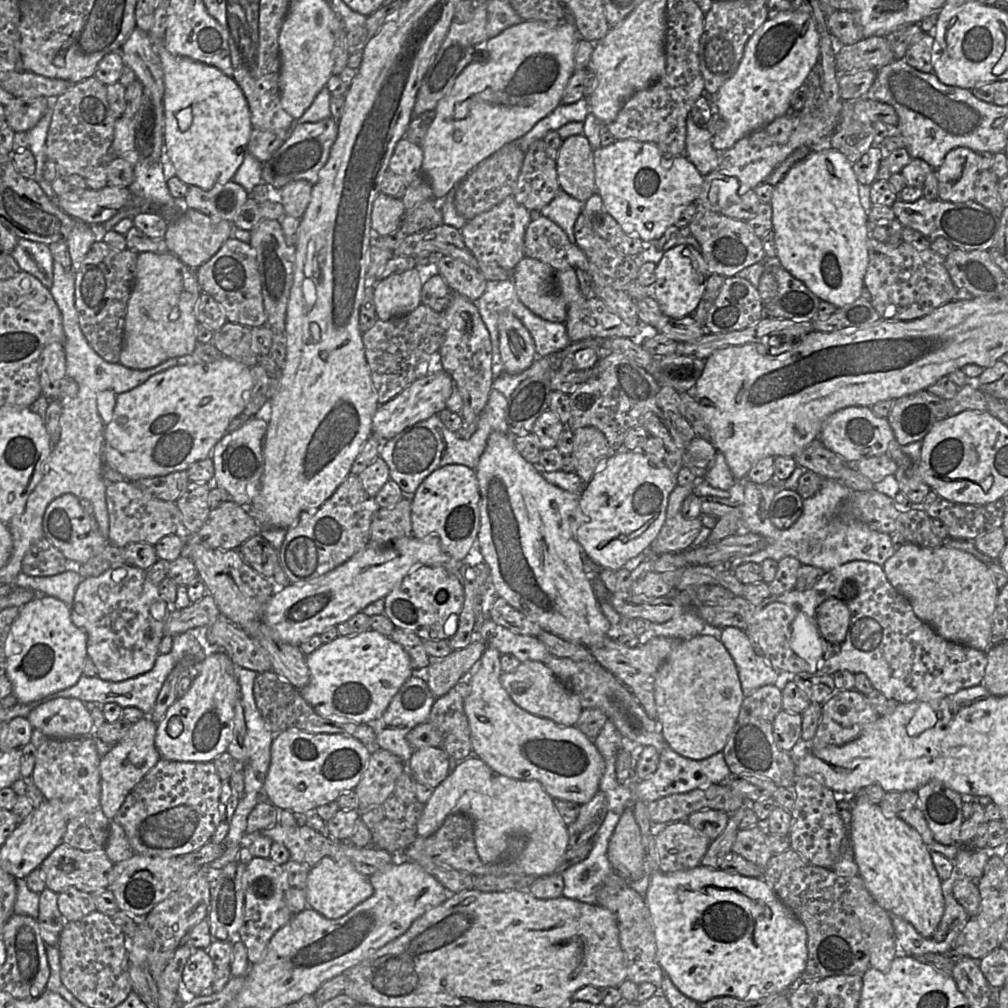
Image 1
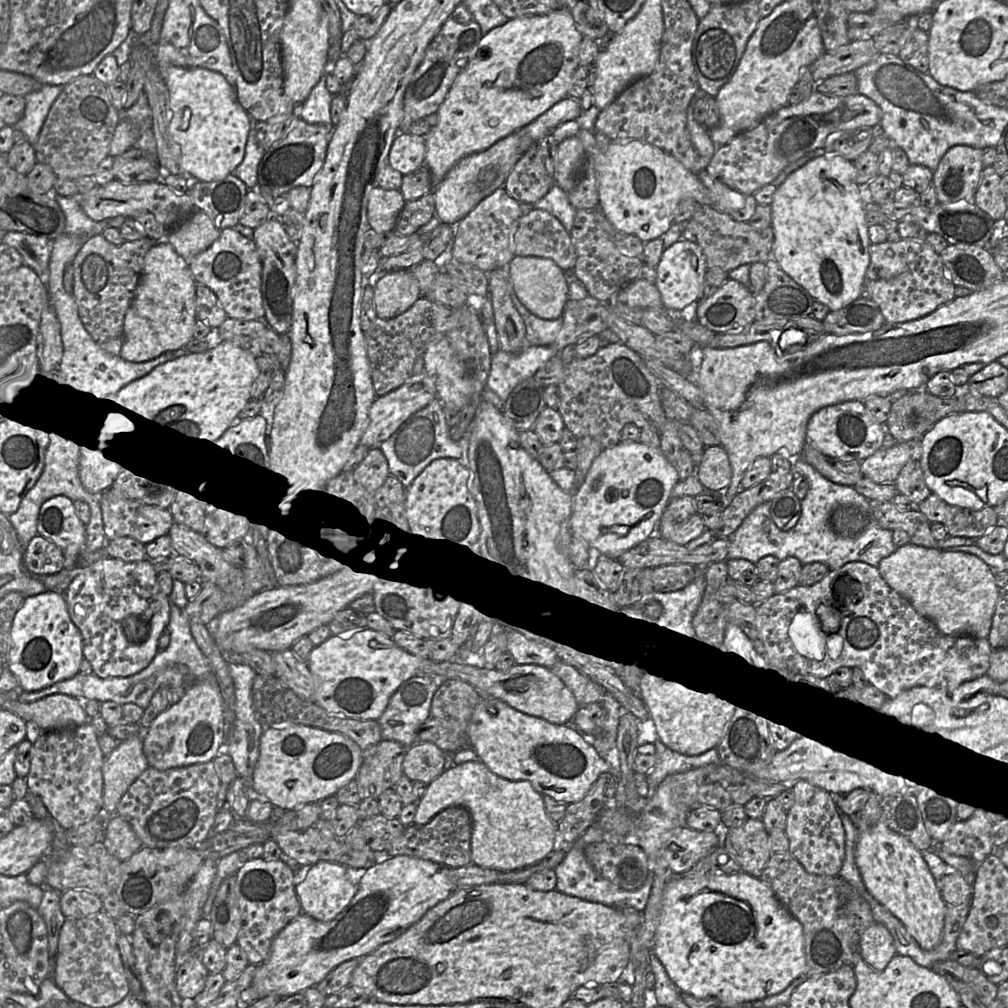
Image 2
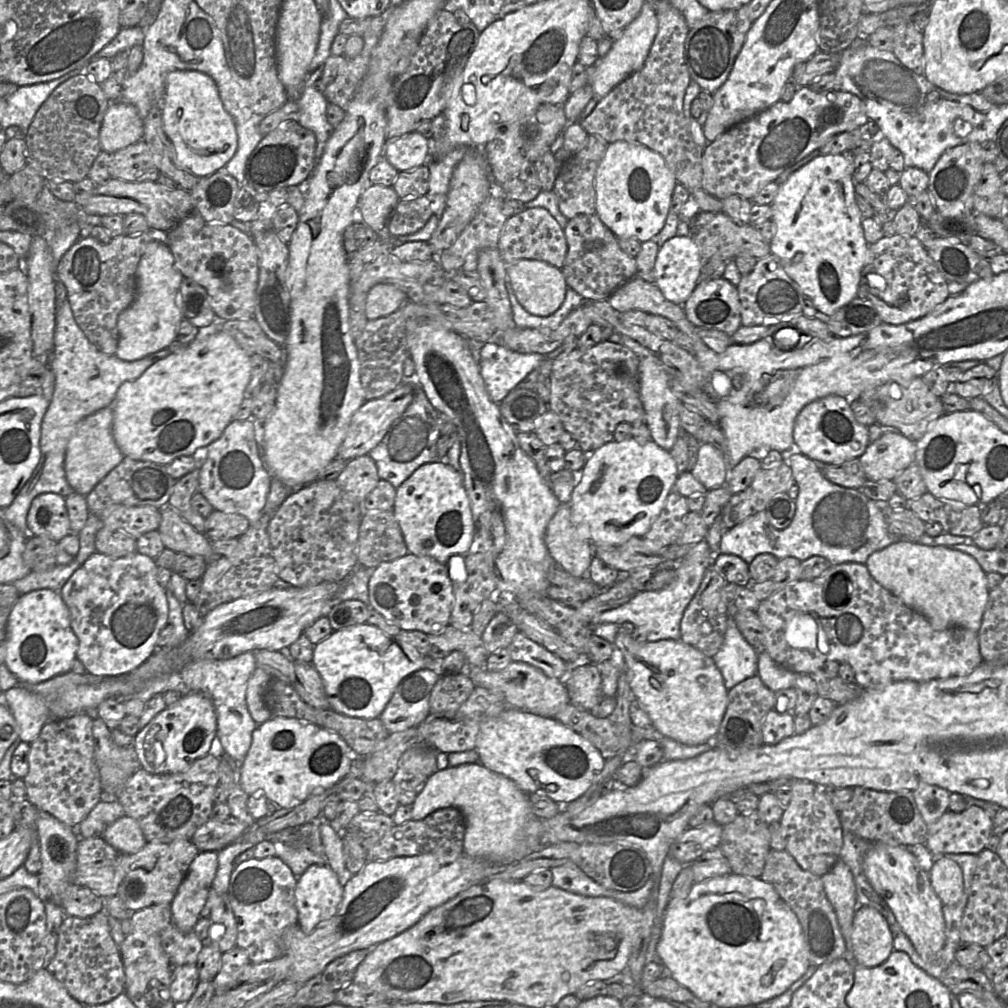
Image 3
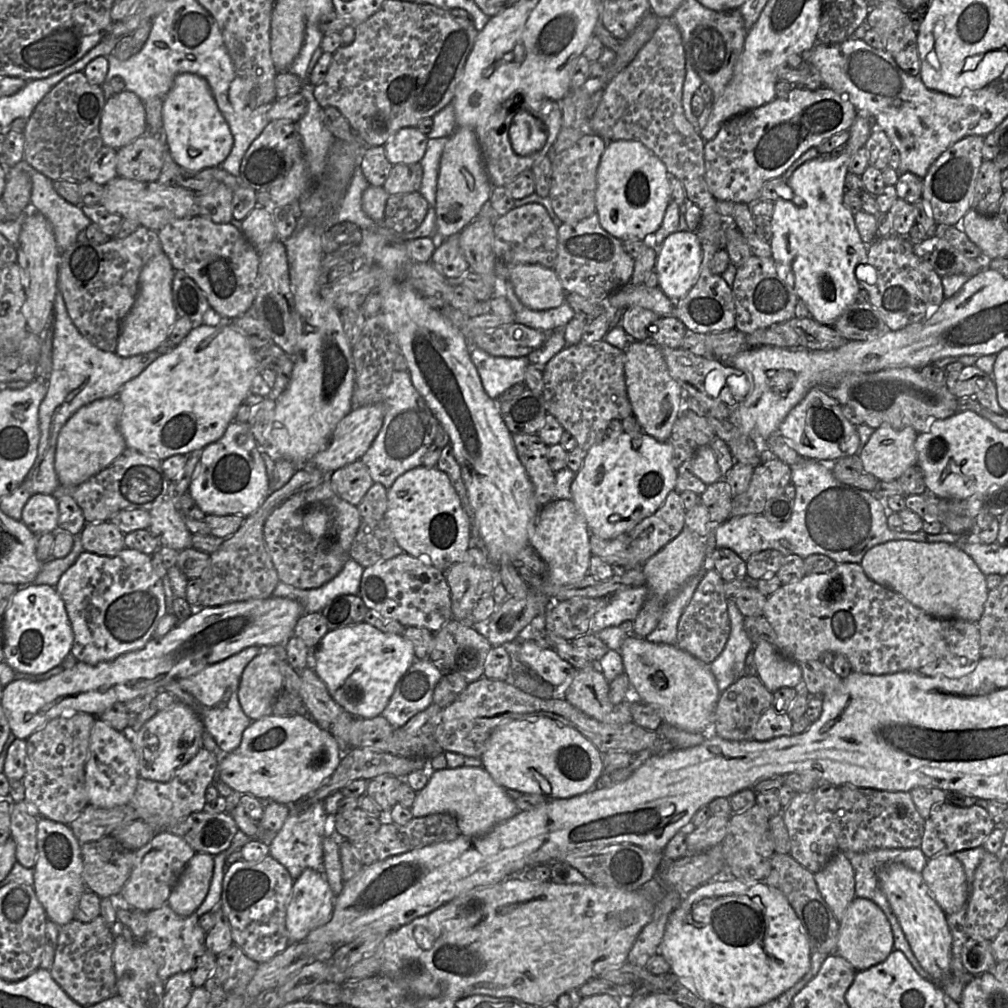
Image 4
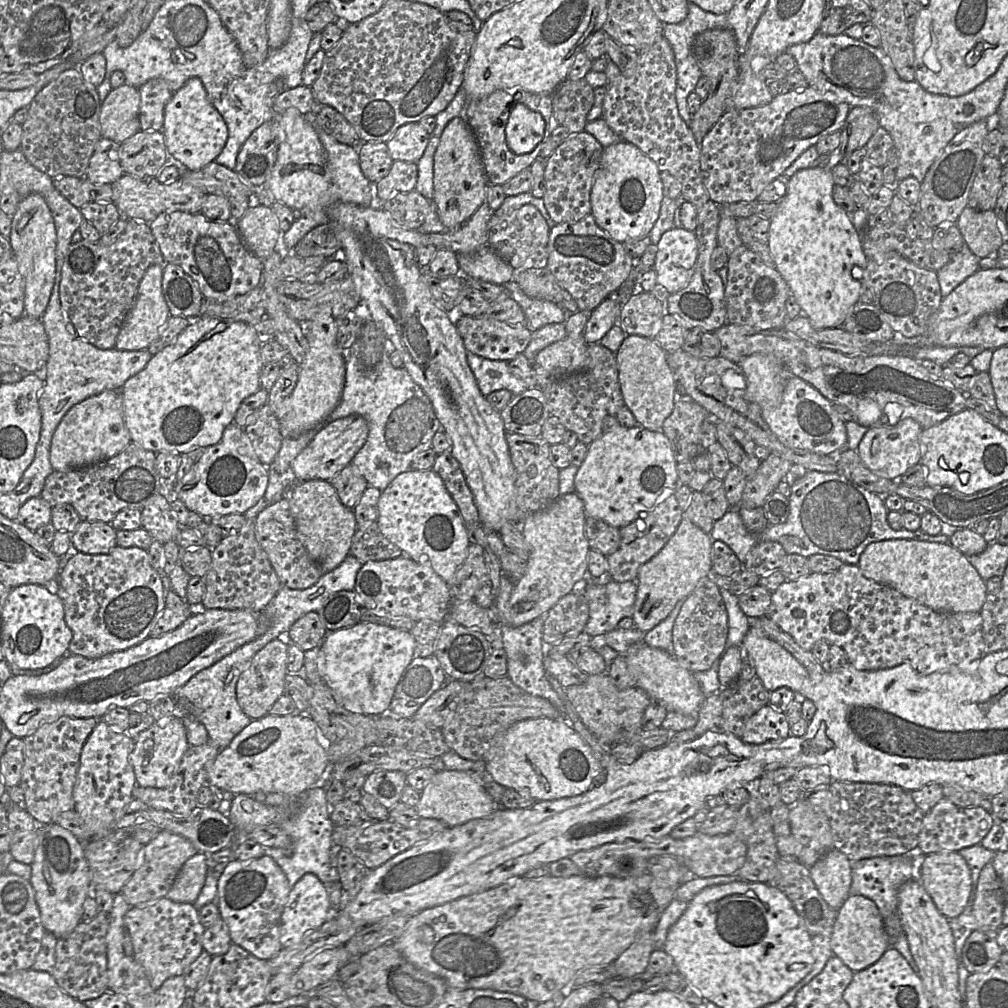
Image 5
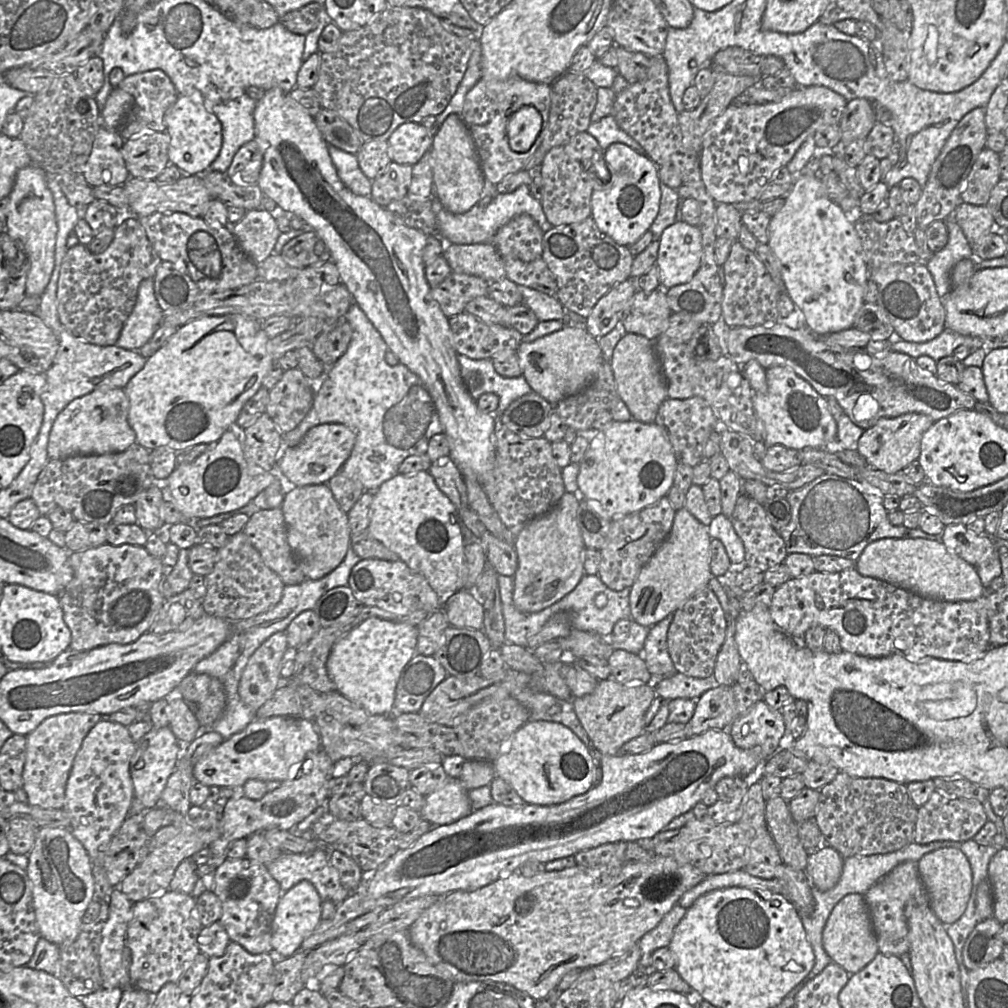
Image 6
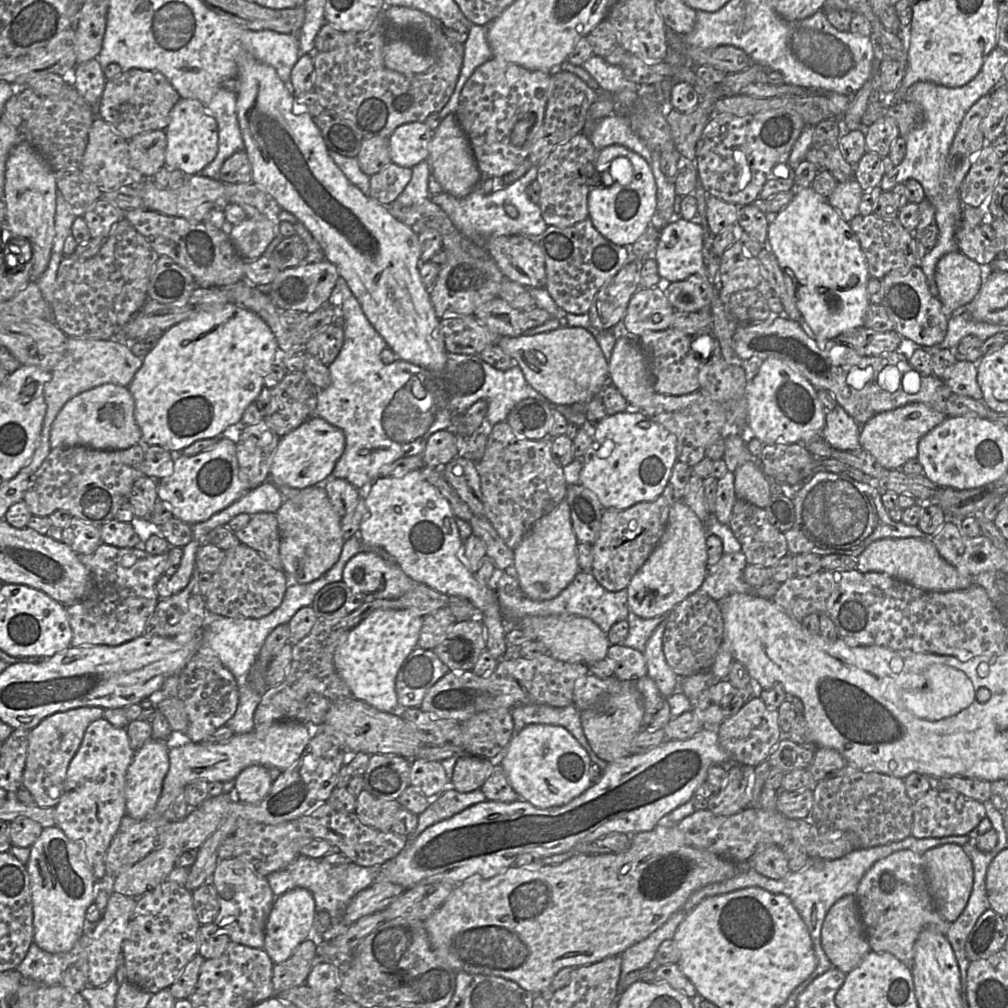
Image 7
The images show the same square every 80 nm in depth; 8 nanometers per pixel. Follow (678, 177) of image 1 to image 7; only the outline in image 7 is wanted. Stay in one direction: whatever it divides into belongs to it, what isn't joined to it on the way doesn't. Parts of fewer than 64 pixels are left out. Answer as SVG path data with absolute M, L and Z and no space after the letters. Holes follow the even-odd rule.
M610 145L602 150L600 150L600 152L598 152L598 156L596 158L596 162L595 162L595 169L597 171L597 173L600 176L600 181L601 181L601 175L604 174L605 171L608 170L609 175L610 174L610 166L611 163L618 158L626 158L630 161L632 168L633 168L633 179L631 180L631 182L627 185L620 185L618 183L613 183L610 186L604 186L604 185L599 185L597 187L592 188L589 193L588 193L588 217L591 219L593 226L595 227L595 229L607 240L611 241L612 243L618 245L618 246L625 246L625 245L632 245L645 231L645 229L647 228L647 226L649 225L651 218L655 212L656 209L656 205L657 205L657 186L656 186L656 182L655 182L655 178L652 172L652 169L649 165L649 163L639 154L621 146L621 145Z

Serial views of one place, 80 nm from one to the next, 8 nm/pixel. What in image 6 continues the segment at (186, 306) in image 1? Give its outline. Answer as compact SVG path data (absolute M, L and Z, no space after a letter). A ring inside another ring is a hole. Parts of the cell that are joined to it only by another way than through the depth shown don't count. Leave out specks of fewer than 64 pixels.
M147 278L140 283L136 303L116 345L138 352L162 325L163 316L164 311L159 306L154 293L154 278Z

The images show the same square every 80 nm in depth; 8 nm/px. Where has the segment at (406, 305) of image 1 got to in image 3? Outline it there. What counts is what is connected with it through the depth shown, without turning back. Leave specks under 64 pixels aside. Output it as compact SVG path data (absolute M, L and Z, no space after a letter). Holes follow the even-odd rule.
M393 284L374 285L366 294L365 315L368 320L390 315L410 301L405 292Z

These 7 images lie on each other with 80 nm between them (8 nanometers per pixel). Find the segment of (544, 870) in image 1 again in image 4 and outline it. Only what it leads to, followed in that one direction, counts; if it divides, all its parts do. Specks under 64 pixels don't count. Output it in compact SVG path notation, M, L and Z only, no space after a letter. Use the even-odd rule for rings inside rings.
M458 767L432 771L428 783L421 791L417 792L410 809L414 818L449 813L456 818L460 834L467 837L485 835L496 824L511 818L519 811L514 799L507 794L506 789L498 785L483 767Z

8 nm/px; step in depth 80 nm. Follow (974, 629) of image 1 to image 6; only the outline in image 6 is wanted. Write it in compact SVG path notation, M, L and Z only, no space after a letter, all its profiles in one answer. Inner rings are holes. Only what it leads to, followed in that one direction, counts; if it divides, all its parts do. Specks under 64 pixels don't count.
M882 538L868 544L856 561L857 571L920 597L946 602L973 601L986 593L974 566L950 551L941 541L923 538Z

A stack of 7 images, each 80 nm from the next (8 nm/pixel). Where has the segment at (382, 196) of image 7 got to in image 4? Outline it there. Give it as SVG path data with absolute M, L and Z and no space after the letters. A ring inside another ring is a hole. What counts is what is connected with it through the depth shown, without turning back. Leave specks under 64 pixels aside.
M420 163L395 164L382 187L389 195L418 192L422 175Z

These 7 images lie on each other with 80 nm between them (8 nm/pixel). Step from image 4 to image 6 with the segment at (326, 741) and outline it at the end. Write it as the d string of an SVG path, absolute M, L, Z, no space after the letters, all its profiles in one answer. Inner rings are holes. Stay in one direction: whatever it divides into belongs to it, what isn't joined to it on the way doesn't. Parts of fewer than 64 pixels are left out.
M274 716L255 719L243 731L224 740L209 751L194 767L198 782L211 787L241 789L246 781L258 779L265 782L295 778L295 768L308 752L321 747L320 735L313 721L302 717Z

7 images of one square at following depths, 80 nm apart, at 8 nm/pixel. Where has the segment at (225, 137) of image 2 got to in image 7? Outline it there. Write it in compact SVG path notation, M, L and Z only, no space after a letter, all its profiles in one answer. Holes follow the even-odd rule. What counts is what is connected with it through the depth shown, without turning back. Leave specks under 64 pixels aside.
M183 99L173 107L166 133L165 166L169 170L180 170L186 175L201 174L218 151L218 125L207 108L195 99Z

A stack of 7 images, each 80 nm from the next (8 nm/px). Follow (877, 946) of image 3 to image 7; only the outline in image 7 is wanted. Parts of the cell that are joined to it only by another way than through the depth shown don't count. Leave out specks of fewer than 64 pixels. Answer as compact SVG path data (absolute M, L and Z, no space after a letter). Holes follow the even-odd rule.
M845 895L830 907L821 928L821 945L833 967L846 974L855 969L871 951L855 895Z

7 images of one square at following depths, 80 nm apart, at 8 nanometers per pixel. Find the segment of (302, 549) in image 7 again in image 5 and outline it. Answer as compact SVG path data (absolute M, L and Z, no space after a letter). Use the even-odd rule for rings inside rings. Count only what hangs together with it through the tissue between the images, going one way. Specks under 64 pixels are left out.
M328 480L297 482L286 488L283 498L289 500L298 536L311 558L324 573L334 570L350 554L352 537L357 530L353 509L341 503L335 488Z

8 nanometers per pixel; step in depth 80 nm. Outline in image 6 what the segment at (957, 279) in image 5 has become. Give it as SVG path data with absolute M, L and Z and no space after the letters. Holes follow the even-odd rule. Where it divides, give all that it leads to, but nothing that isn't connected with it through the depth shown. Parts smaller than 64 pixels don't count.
M954 214L944 222L948 230L948 242L943 249L933 253L926 265L940 298L945 298L952 290L950 273L953 267L963 259L975 258L971 245L954 219Z

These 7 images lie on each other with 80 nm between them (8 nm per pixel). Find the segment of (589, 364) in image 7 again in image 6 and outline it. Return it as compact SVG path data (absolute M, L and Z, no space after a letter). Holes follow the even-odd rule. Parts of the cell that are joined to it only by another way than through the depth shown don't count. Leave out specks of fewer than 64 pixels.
M569 325L532 342L522 341L516 354L522 375L531 389L552 405L589 386L603 363L598 339L591 336L585 328Z

